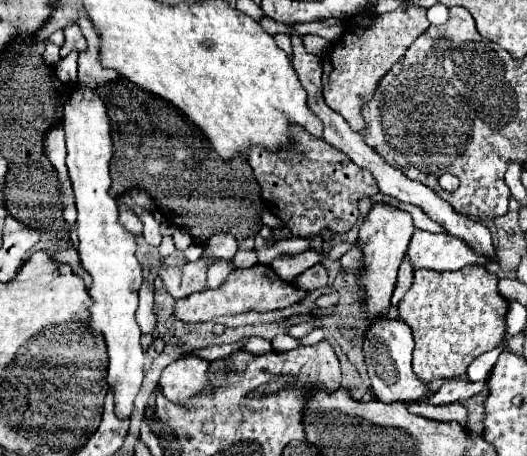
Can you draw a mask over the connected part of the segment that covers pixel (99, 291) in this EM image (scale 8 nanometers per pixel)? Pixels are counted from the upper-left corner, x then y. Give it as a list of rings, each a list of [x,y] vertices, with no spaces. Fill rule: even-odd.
[[[77,87],[65,103],[65,137],[67,137],[67,169],[77,201],[77,237],[83,269],[93,277],[89,295],[93,297],[91,327],[101,331],[109,355],[109,385],[115,389],[115,411],[127,419],[143,381],[145,355],[141,349],[141,331],[135,321],[137,295],[143,283],[141,263],[135,257],[135,235],[119,223],[117,201],[109,195],[111,177],[109,161],[113,157],[111,119],[105,101],[89,87]]]

